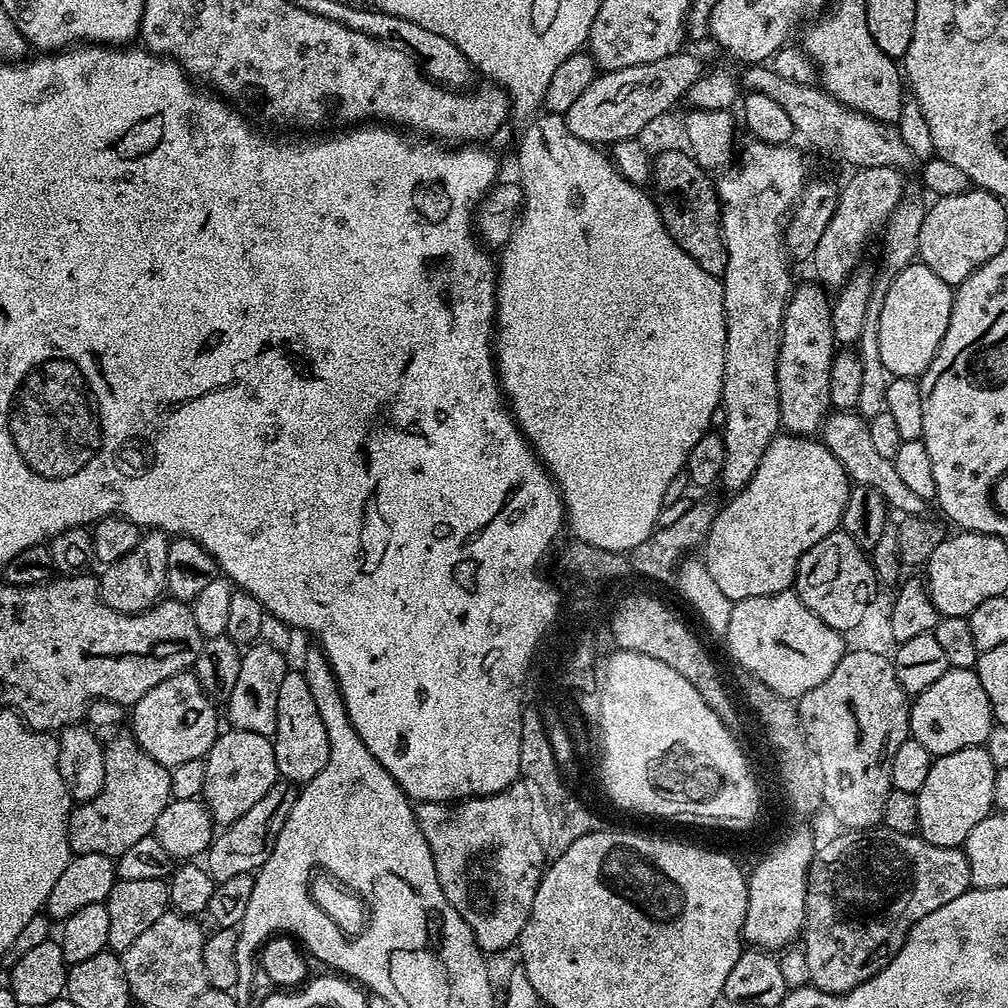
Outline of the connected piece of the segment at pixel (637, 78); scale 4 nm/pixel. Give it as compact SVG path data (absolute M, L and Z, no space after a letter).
M681 50L658 62L646 62L638 66L626 66L613 72L601 71L590 86L574 101L566 113L568 129L574 138L582 138L587 144L613 146L623 140L635 140L646 125L658 115L671 113L675 104L687 97L688 91L706 71L694 53Z

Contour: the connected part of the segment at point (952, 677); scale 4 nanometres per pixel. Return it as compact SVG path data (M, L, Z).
M949 668L938 682L934 682L934 686L922 690L911 701L908 717L911 739L922 742L933 757L984 746L993 723L990 698L986 698L986 690L982 690L978 674L970 668Z

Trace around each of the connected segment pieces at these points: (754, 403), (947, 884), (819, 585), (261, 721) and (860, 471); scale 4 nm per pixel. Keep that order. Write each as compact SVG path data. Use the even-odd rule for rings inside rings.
M755 138L738 152L738 163L723 173L721 180L715 181L716 193L720 199L720 225L724 231L726 246L726 270L722 277L724 286L724 313L726 314L726 362L724 363L724 381L722 382L722 416L724 428L722 435L726 446L726 462L722 466L719 478L721 485L739 490L750 482L766 446L781 431L780 407L778 406L778 354L780 353L780 335L782 318L792 296L794 279L788 269L790 256L784 246L784 226L788 223L793 207L804 192L804 156L791 143L767 144Z
M883 826L869 828L867 830L844 830L841 836L828 840L824 845L817 847L812 853L812 861L808 867L808 881L806 882L806 910L804 911L804 926L802 929L802 941L804 940L804 964L808 967L808 976L812 979L811 987L820 992L835 992L843 994L862 986L874 974L878 974L883 968L888 967L898 950L904 948L905 942L911 937L912 928L926 914L934 914L938 906L946 906L958 898L958 894L967 892L972 887L970 878L970 862L966 858L963 847L951 848L950 846L934 846L926 842L918 834L911 832L895 832Z
M837 530L802 554L796 567L794 591L814 615L843 634L861 621L877 584L871 559L865 549L859 548L854 538L847 536L844 531Z
M256 642L241 655L238 682L226 702L228 720L233 729L249 731L272 738L276 735L276 715L278 714L278 689L282 678L290 671L285 653L272 649L270 645Z
M832 410L824 419L822 429L822 443L842 462L846 470L849 481L853 485L861 484L867 488L878 490L882 494L889 509L900 511L904 516L922 516L926 512L926 502L918 498L918 494L913 494L908 487L903 484L902 477L898 475L898 470L894 470L890 458L882 458L878 454L870 439L870 426L868 420L864 419L856 410Z

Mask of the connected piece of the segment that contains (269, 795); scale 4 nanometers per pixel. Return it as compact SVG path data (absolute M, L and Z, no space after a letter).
M283 778L277 779L276 784L270 786L265 796L259 802L254 802L254 806L250 806L242 818L215 833L206 853L206 867L217 884L238 874L260 871L274 850L274 842L278 842L278 834L282 834L282 826L286 826L286 818L290 818L290 810L294 810L297 791L297 785Z

